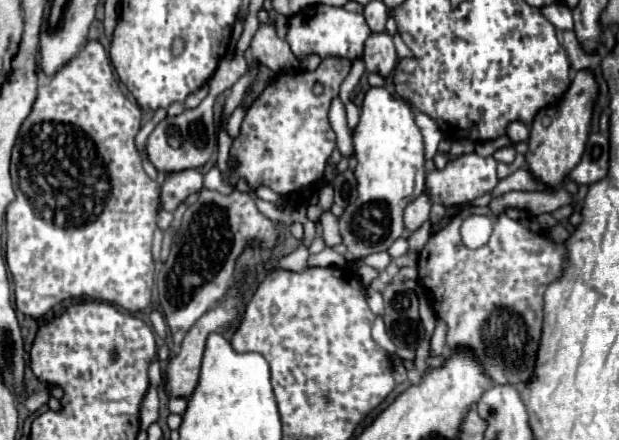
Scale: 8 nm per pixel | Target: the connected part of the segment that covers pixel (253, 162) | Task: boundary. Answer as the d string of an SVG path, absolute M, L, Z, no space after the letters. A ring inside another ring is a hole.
M325 58L315 72L299 70L299 72L287 72L287 76L285 74L277 76L277 80L273 84L269 84L263 90L263 94L253 102L253 106L247 110L247 114L241 122L241 132L233 140L233 146L229 152L231 160L233 160L229 166L229 184L235 186L237 180L243 178L253 190L259 186L267 186L281 196L295 196L299 202L299 198L303 196L301 192L315 186L315 182L319 182L323 178L325 162L335 148L335 134L329 126L327 110L329 110L331 100L339 94L339 86L345 80L349 68L351 68L351 64L347 60ZM317 82L323 86L321 96L313 94L313 86Z

